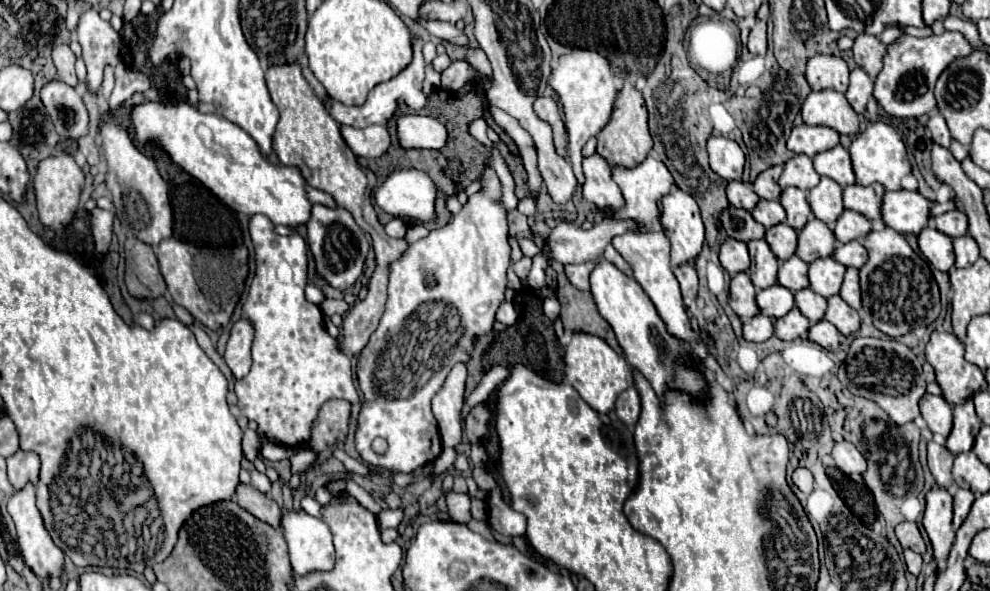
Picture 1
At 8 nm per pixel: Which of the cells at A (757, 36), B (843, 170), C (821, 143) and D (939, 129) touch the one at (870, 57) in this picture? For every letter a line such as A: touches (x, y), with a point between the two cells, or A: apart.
A: apart
B: apart
C: apart
D: apart

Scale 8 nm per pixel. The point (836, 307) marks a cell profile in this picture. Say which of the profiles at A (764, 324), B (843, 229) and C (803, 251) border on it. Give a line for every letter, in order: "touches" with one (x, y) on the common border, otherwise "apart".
A: apart
B: apart
C: apart

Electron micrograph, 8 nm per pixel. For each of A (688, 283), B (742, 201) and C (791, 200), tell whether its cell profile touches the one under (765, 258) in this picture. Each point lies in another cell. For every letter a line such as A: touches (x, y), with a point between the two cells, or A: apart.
A: apart
B: apart
C: apart

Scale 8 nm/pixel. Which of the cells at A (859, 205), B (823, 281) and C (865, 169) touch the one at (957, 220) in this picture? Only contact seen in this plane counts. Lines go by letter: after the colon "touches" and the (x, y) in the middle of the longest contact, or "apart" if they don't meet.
A: apart
B: apart
C: apart

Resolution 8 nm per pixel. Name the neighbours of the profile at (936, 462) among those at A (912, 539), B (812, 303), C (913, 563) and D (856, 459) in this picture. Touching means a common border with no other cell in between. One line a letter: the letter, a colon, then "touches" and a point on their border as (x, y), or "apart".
A: apart
B: apart
C: apart
D: apart

